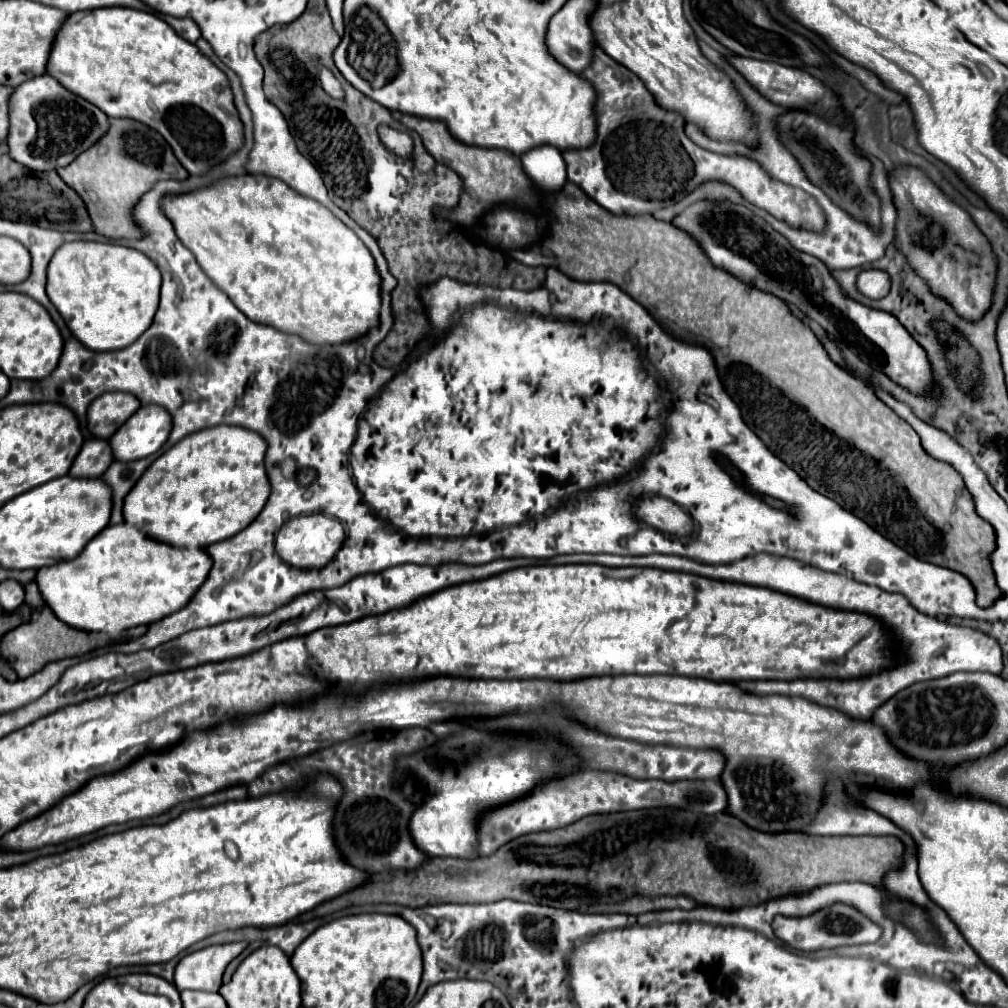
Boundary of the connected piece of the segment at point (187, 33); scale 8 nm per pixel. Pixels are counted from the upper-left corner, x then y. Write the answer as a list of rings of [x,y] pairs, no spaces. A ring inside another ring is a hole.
[[[162,15],[162,19],[186,41],[190,43],[196,43],[202,33],[200,33],[200,27],[190,19],[190,17],[170,17],[170,15]]]

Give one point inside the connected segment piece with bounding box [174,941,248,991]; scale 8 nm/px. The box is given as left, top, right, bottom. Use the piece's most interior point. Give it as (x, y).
(202, 970)

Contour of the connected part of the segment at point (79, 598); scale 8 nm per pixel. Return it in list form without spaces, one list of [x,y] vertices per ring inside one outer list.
[[[126,523],[108,525],[100,535],[88,541],[82,553],[76,559],[56,563],[52,567],[42,567],[36,573],[36,583],[44,603],[52,609],[52,613],[66,625],[82,631],[104,631],[104,633],[120,633],[124,629],[136,625],[148,625],[174,611],[180,611],[196,593],[196,589],[204,583],[212,563],[204,549],[184,549],[170,547],[148,539],[140,529],[130,527]]]

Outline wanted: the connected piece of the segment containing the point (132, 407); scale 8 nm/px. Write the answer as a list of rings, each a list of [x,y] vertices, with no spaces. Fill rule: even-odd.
[[[104,393],[88,407],[88,431],[98,439],[110,439],[112,433],[140,407],[130,393]]]

